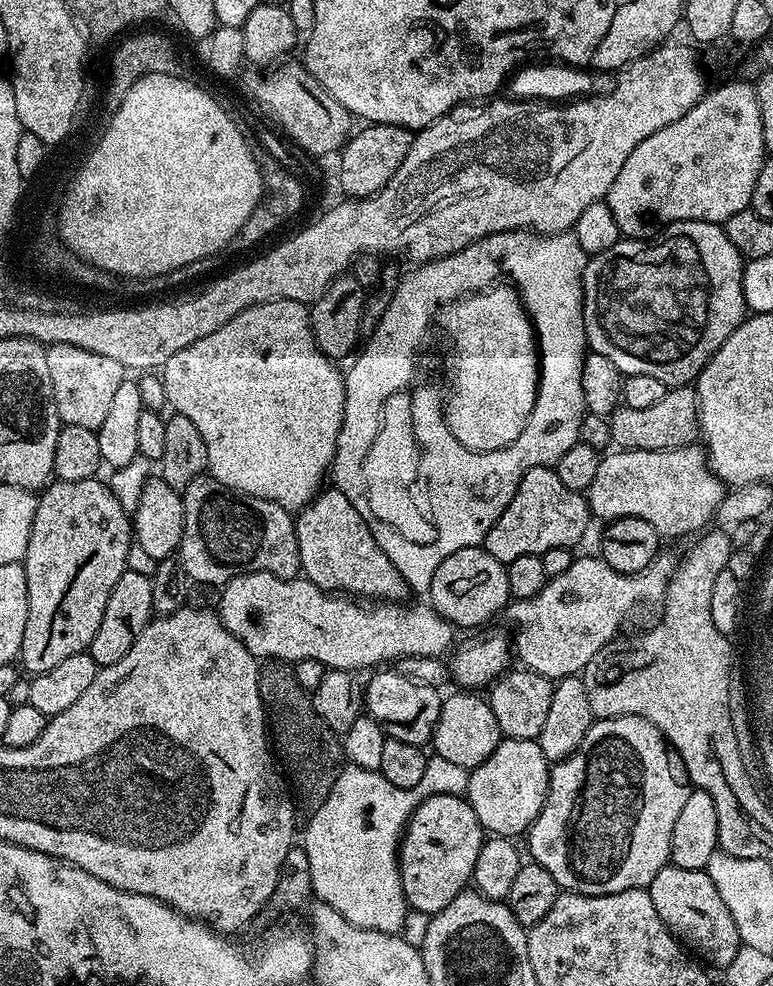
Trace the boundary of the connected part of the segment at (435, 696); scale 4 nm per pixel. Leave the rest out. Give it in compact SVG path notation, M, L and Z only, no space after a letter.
M380 670L376 677L366 684L366 712L377 720L391 739L427 745L436 729L440 717L441 693L430 686L414 682L411 676L404 676L395 670Z

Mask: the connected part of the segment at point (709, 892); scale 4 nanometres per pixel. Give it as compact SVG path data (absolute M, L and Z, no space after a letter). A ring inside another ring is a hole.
M665 866L654 874L646 891L669 932L685 949L693 948L701 961L709 960L722 970L734 959L734 954L738 954L742 946L738 926L734 926L734 918L730 918L730 910L726 910L726 902L722 902L722 894L718 894L718 886L714 886L707 871Z

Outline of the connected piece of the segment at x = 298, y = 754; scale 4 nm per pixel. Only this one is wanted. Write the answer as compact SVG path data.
M268 658L260 664L260 697L264 703L270 744L274 749L275 759L294 793L294 803L299 815L304 818L313 816L326 802L326 798L330 798L330 790L334 790L334 782L338 782L338 774L345 763L341 737L332 732L330 726L319 716L310 693L298 686L296 669L291 663Z

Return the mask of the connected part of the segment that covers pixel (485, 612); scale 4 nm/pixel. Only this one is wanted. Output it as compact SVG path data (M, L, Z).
M482 546L458 550L438 566L432 579L430 603L449 624L476 628L507 609L510 603L508 569Z

